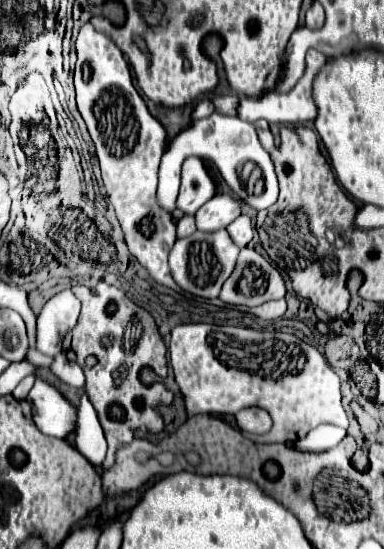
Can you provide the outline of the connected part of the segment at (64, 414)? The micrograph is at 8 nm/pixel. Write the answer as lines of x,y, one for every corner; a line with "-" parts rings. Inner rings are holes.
35,382
27,402
31,402
33,420
43,434
65,440
75,432
77,408
55,386
47,382

